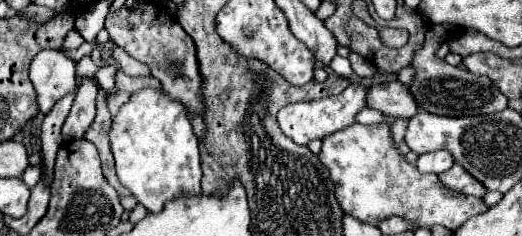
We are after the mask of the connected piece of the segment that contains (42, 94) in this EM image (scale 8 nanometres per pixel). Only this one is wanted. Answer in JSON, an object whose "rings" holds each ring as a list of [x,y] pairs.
{"rings":[[[45,49],[37,53],[29,65],[29,77],[37,91],[41,113],[49,113],[57,99],[73,93],[75,87],[75,61],[63,51]]]}

